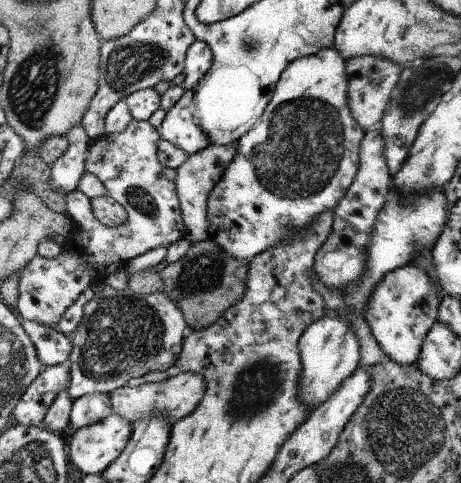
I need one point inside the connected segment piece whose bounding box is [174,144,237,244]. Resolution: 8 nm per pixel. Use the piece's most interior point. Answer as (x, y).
(198, 175)

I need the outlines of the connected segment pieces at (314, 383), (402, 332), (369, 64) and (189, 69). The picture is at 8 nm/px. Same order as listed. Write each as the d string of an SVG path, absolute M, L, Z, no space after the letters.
M327 310L324 316L301 336L300 349L302 375L298 382L298 394L306 396L304 404L306 406L310 404L309 413L318 408L320 404L324 404L326 400L330 400L330 396L334 396L334 392L338 392L338 388L342 386L346 378L363 365L361 341L350 328L348 320Z
M416 266L396 268L376 284L374 292L370 294L370 300L366 302L366 312L363 316L382 352L396 364L404 366L416 364L430 328L438 321L440 298L430 276Z
M376 56L350 58L346 68L349 71L349 107L353 111L354 120L357 120L357 126L368 128L378 120L382 120L392 96L390 92L398 84L402 70L399 64L394 64L386 58L376 58Z
M202 41L194 43L185 58L185 80L182 86L186 90L194 90L213 65L214 54L210 45Z

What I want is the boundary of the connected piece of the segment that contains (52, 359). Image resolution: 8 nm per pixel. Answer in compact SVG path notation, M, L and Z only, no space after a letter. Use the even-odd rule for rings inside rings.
M26 321L22 324L30 337L33 337L38 357L45 367L62 364L69 360L71 353L70 337L61 333L55 326Z

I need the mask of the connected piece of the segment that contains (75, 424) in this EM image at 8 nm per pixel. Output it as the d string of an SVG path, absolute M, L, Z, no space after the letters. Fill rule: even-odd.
M87 394L73 402L72 415L69 420L67 435L78 432L80 428L92 426L108 418L113 413L113 405L109 394Z

